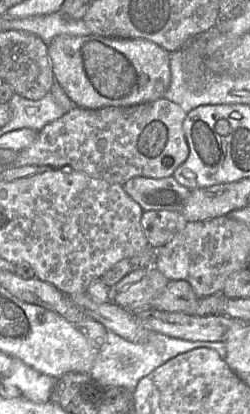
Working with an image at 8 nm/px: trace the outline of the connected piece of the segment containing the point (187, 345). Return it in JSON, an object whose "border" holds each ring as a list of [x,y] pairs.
{"border":[[[107,332],[105,341],[88,374],[104,388],[124,387],[135,391],[139,381],[170,359],[197,348],[208,348],[216,351],[221,359],[226,358],[224,342],[187,341],[171,338],[158,332],[151,332],[148,340],[142,344],[129,342],[113,332]]]}

